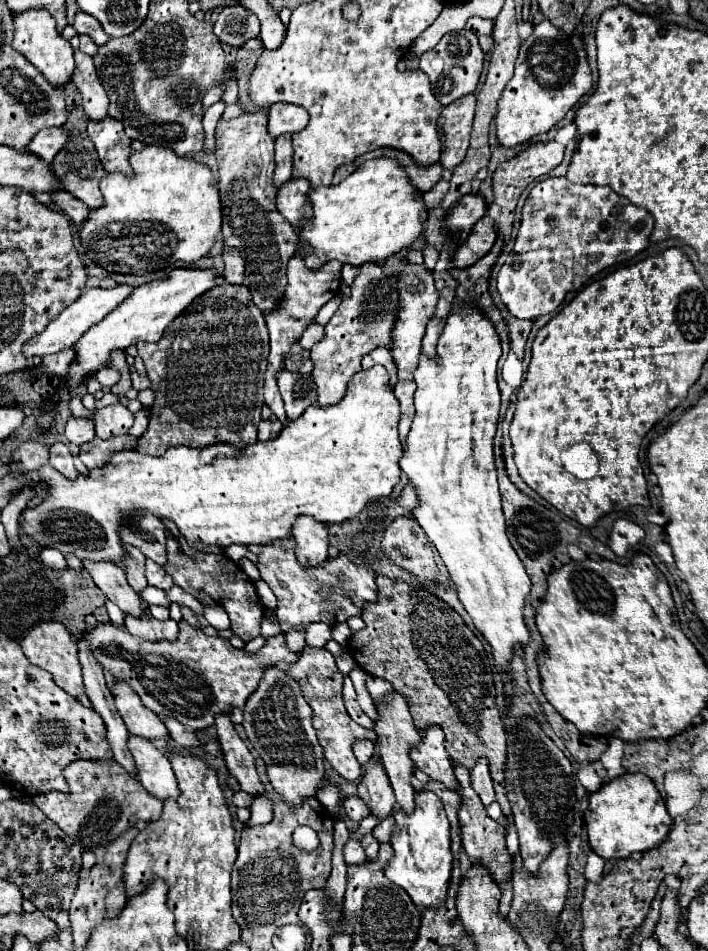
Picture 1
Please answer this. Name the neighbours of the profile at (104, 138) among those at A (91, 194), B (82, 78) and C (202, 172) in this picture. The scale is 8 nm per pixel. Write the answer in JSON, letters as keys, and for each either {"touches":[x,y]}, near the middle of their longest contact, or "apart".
{"A":{"touches":[96,152]},"B":{"touches":[99,120]},"C":{"touches":[130,166]}}

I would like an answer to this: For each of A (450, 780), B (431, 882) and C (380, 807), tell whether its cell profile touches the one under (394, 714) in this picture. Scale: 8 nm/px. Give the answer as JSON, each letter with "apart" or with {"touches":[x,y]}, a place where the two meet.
{"A":{"touches":[411,750]},"B":{"touches":[413,808]},"C":{"touches":[390,783]}}

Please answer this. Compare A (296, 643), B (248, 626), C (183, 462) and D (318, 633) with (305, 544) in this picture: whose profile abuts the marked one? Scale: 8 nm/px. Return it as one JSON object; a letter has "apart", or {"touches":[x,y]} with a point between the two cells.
{"A":"apart","B":"apart","C":{"touches":[309,517]},"D":"apart"}

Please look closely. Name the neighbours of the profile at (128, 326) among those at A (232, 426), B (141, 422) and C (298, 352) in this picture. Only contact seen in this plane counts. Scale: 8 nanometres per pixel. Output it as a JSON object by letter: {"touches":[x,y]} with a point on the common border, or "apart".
{"A":{"touches":[179,315]},"B":"apart","C":"apart"}

